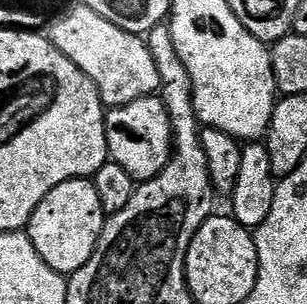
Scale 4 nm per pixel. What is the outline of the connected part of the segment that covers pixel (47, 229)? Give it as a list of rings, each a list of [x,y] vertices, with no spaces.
[[[71,179],[46,193],[46,197],[34,209],[26,234],[34,245],[38,257],[50,265],[60,275],[70,277],[94,253],[104,228],[106,216],[102,201],[98,201],[98,189],[94,189],[91,179]]]

